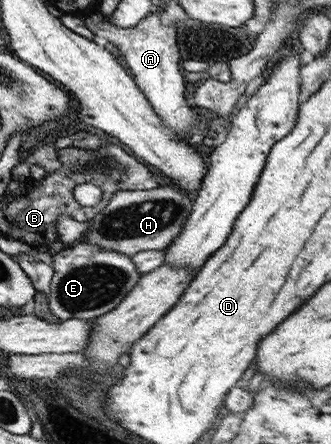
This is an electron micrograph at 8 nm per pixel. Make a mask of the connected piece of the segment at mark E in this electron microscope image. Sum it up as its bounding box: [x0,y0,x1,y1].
[47,242,141,321]

